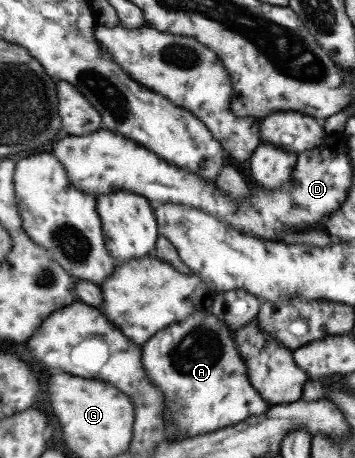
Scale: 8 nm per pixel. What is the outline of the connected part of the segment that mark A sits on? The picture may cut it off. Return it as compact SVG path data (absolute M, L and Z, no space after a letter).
M210 310L200 311L161 328L140 346L141 365L146 379L162 393L165 402L163 415L173 420L173 434L180 439L218 431L250 416L262 416L270 406L248 382L246 367L233 341L233 330L218 320Z

